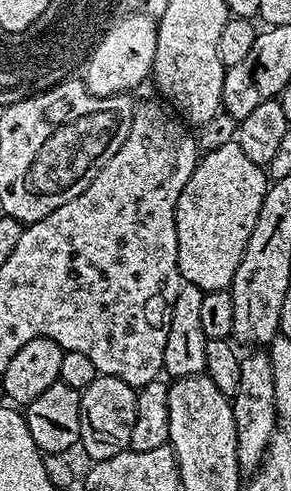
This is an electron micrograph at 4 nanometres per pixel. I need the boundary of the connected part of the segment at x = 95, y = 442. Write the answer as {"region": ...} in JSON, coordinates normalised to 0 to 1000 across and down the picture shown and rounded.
{"region":[[[344,764],[302,792],[275,798],[275,890],[278,916],[296,916],[309,939],[399,931],[399,923],[436,916],[454,898],[454,866],[467,857],[474,800],[412,768]]]}

